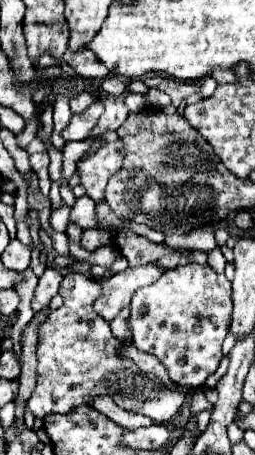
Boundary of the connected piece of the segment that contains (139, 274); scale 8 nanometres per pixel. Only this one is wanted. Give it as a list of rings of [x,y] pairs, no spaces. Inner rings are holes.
[[[144,264],[140,268],[126,268],[106,280],[102,280],[102,298],[96,300],[94,312],[104,320],[112,320],[124,306],[130,304],[134,292],[148,284],[154,284],[166,268],[156,268],[156,264]]]

